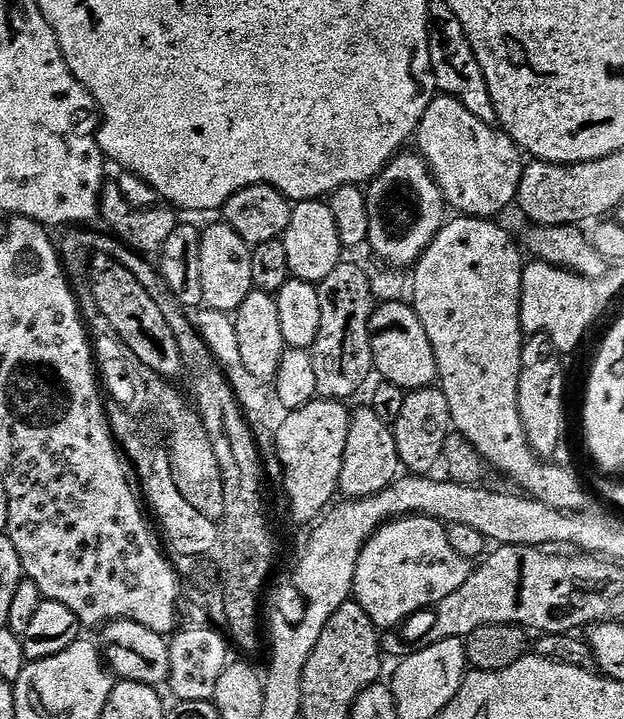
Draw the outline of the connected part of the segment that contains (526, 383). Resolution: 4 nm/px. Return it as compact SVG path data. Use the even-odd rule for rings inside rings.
M532 334L525 339L518 382L518 410L522 414L528 444L541 458L552 458L548 456L559 450L564 440L564 427L568 424L568 412L564 409L568 372L564 369L564 360L547 334Z

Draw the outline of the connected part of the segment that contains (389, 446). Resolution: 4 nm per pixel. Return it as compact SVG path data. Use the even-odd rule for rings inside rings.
M364 406L357 412L355 409L348 422L348 437L342 458L339 495L349 500L360 500L362 497L373 496L389 488L398 479L401 472L402 465L396 445L396 436L392 432L392 424L378 418L378 414L370 406Z

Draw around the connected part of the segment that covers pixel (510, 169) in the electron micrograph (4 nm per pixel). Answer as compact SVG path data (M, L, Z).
M437 94L416 129L414 140L420 143L419 153L432 169L445 201L451 207L453 204L457 213L496 218L499 212L516 204L526 167L520 145L495 123L472 114L458 98Z

